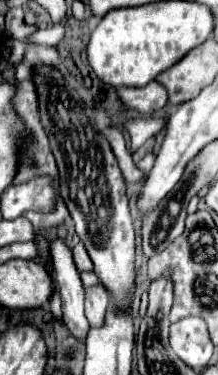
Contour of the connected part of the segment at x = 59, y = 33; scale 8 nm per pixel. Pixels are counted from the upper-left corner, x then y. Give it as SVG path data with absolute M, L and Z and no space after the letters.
M64 24L52 26L51 28L39 29L31 37L29 41L39 45L54 46L64 39L66 30Z

